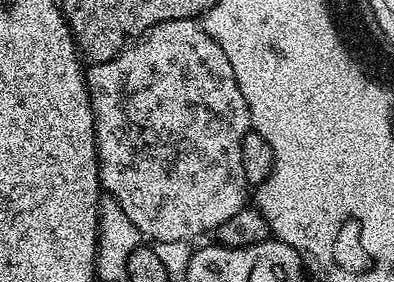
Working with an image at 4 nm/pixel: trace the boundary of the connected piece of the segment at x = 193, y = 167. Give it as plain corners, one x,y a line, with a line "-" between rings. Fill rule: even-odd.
195,19
171,20
162,22
145,32
143,36
131,41
110,62
93,64
87,69
88,97
94,114
94,134
96,135
96,153
100,159
100,186
107,195
120,203
122,210
130,217
130,222
138,226
141,237
155,242
178,242
179,240
195,241
195,236
203,232
215,233
222,222
228,221
238,210
246,207
250,200
250,186
246,182
246,174
242,170
242,138
252,128
250,110
246,106
246,98
242,98
242,90
238,90
238,82
234,78
234,70
226,54
222,54
222,46

